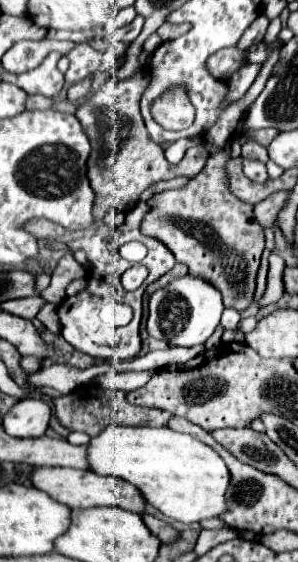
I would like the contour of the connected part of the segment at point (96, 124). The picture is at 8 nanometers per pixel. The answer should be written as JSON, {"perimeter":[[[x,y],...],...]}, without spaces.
{"perimeter":[[[142,68],[130,78],[118,80],[110,78],[102,88],[98,88],[94,94],[86,96],[86,100],[76,108],[76,118],[82,124],[82,130],[86,132],[92,152],[88,158],[88,180],[90,186],[96,194],[94,198],[94,208],[92,216],[96,220],[104,220],[106,212],[110,206],[116,206],[120,210],[132,210],[138,202],[138,196],[158,180],[166,178],[194,178],[202,172],[206,160],[208,160],[208,150],[206,146],[194,146],[190,148],[180,164],[172,166],[162,154],[162,148],[156,146],[152,140],[148,140],[146,126],[140,116],[140,98],[144,90],[150,86],[150,70]]]}

